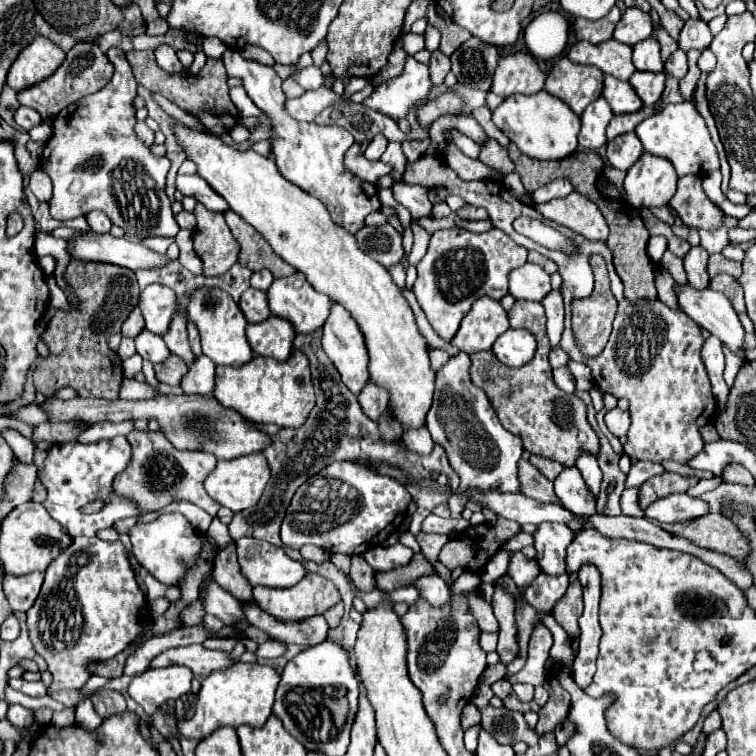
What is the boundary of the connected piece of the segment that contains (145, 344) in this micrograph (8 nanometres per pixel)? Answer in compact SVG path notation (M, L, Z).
M144 329L134 341L136 341L136 351L142 355L142 359L148 359L152 363L166 361L168 353L170 353L164 339L160 335L150 333L148 329Z

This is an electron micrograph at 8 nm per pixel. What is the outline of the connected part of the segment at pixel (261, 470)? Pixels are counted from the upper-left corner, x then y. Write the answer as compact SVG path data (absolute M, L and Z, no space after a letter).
M254 453L254 455L238 457L232 461L218 461L216 469L208 475L204 487L216 503L220 503L232 511L244 511L258 503L268 479L270 479L270 469L268 469L266 457L262 453Z

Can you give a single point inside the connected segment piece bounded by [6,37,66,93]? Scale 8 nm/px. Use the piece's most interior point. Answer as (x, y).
(41, 58)

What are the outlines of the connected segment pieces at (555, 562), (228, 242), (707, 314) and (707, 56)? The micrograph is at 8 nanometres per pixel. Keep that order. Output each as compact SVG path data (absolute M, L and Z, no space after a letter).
M540 523L534 533L534 547L538 551L536 559L546 575L564 575L566 549L572 543L574 533L562 523Z
M196 205L196 231L194 251L204 263L204 275L222 275L234 263L240 251L238 241L232 237L222 213L212 213L204 205Z
M686 285L682 289L676 287L676 295L680 309L688 317L692 317L708 333L718 337L734 355L740 357L740 361L748 361L744 347L744 327L740 325L732 303L722 293L712 291L710 287L696 291Z
M704 49L700 59L698 59L698 67L702 73L710 73L716 67L716 57L712 53L712 49Z

